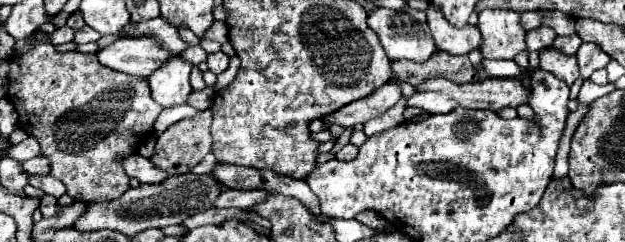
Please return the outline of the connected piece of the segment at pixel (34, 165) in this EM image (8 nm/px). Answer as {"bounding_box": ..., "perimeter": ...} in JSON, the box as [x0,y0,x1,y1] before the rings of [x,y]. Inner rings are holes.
{"bounding_box":[22,156,50,174],"perimeter":[[[36,156],[36,158],[32,158],[32,160],[28,160],[28,162],[24,162],[22,164],[22,168],[26,170],[26,174],[48,174],[50,172],[50,162],[46,160],[46,158],[42,158],[42,156]]]}

